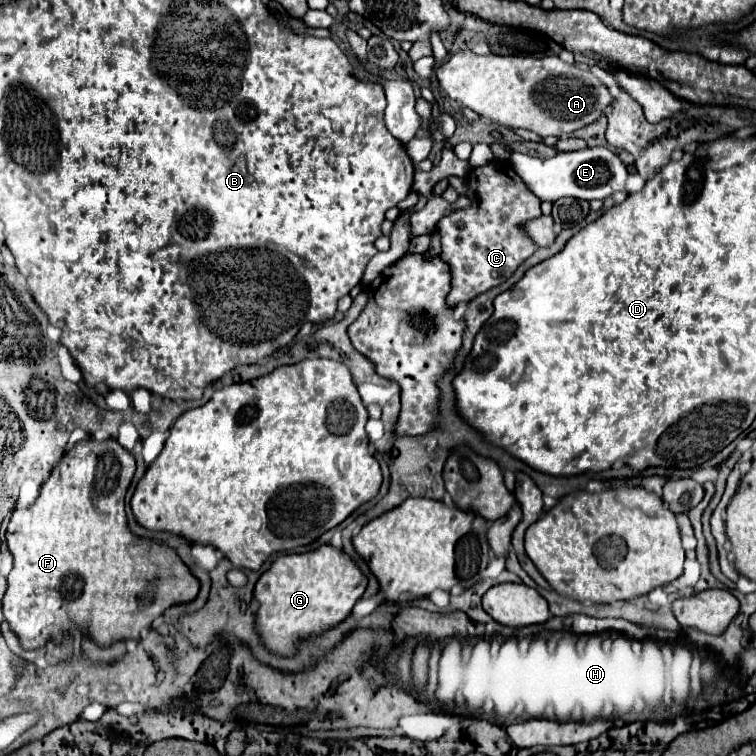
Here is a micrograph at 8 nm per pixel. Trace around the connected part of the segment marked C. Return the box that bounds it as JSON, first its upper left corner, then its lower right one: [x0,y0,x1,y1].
[435,161,541,307]

